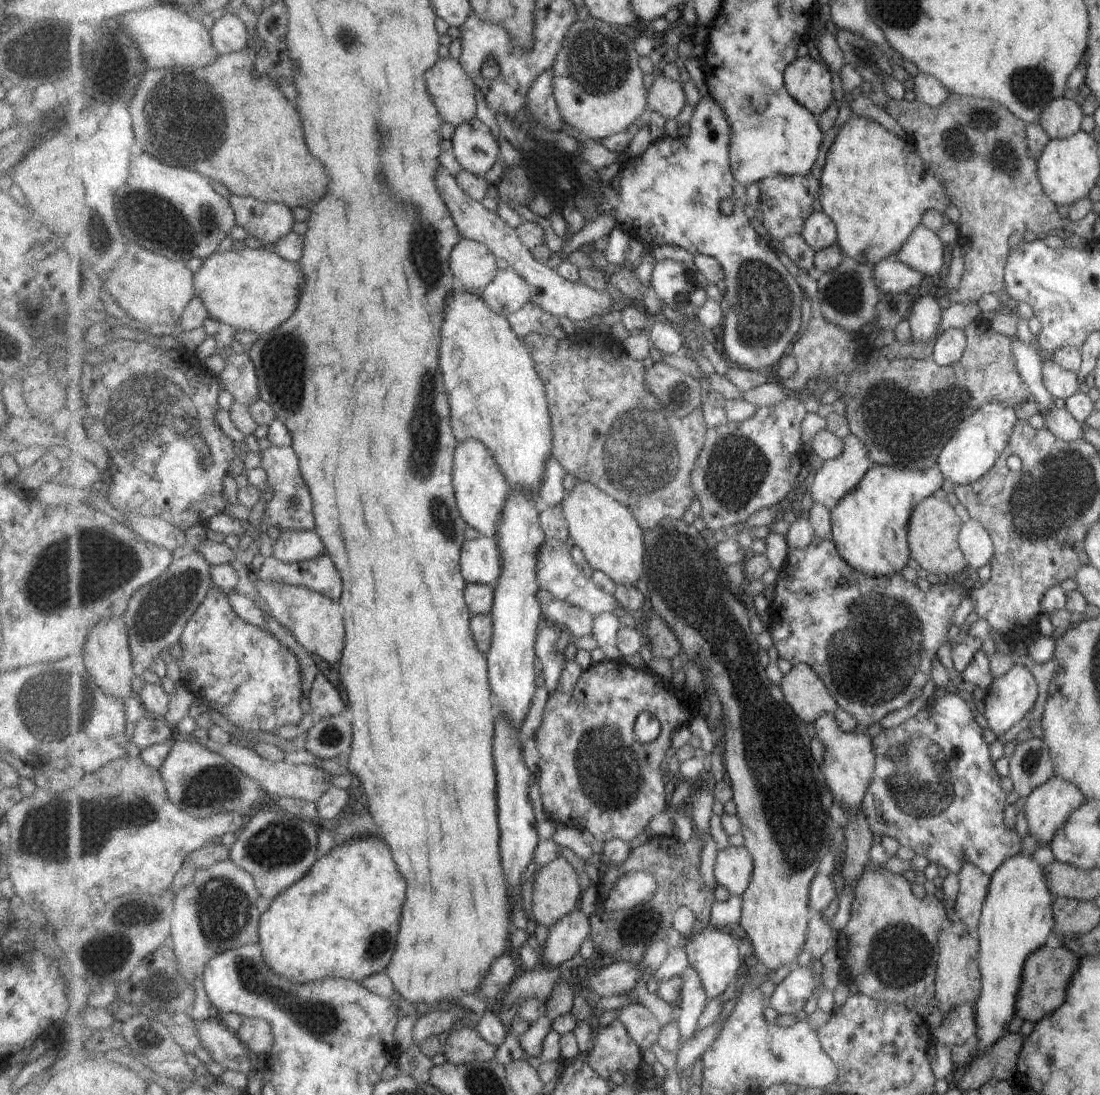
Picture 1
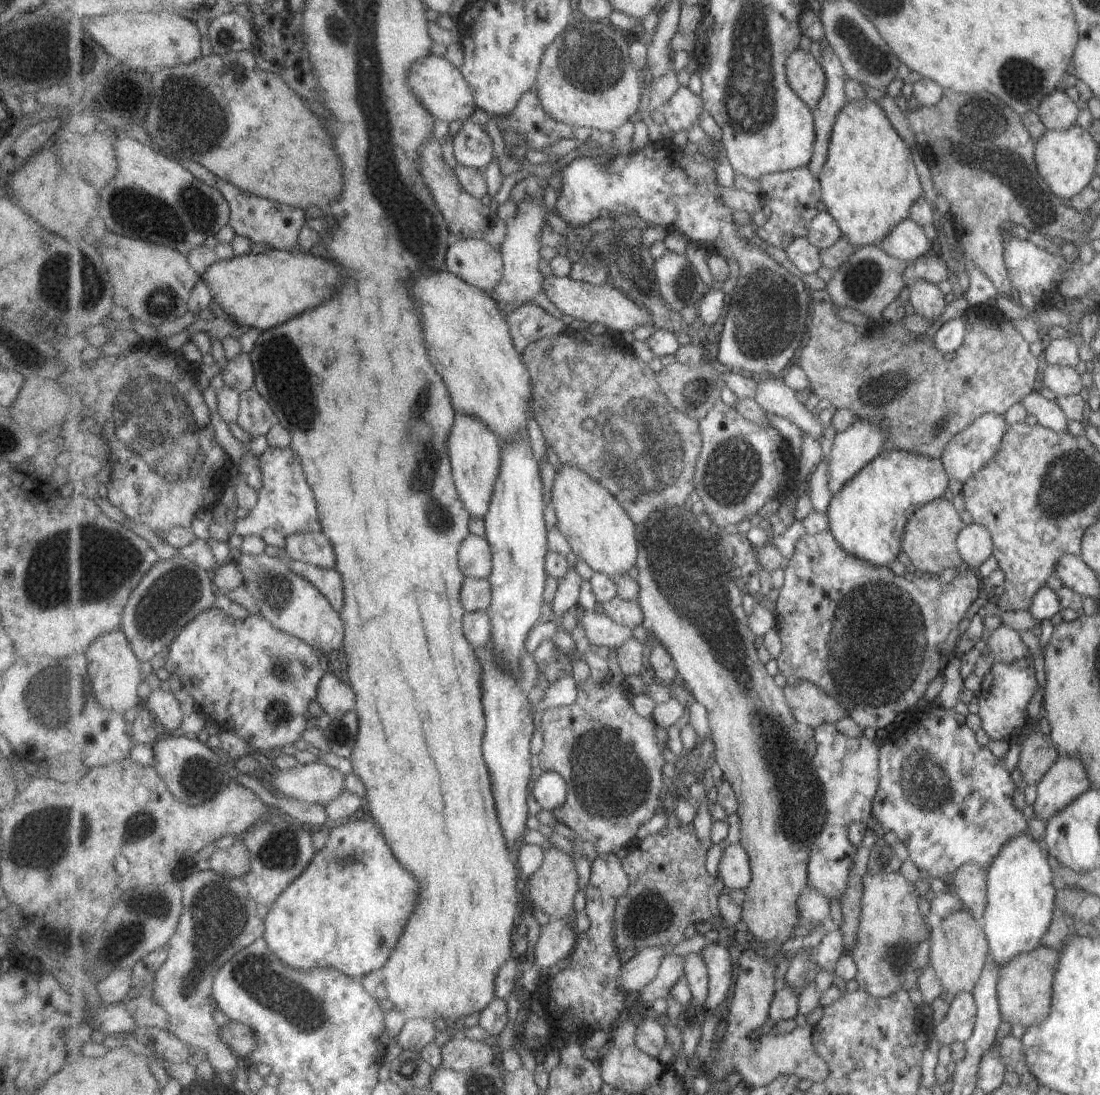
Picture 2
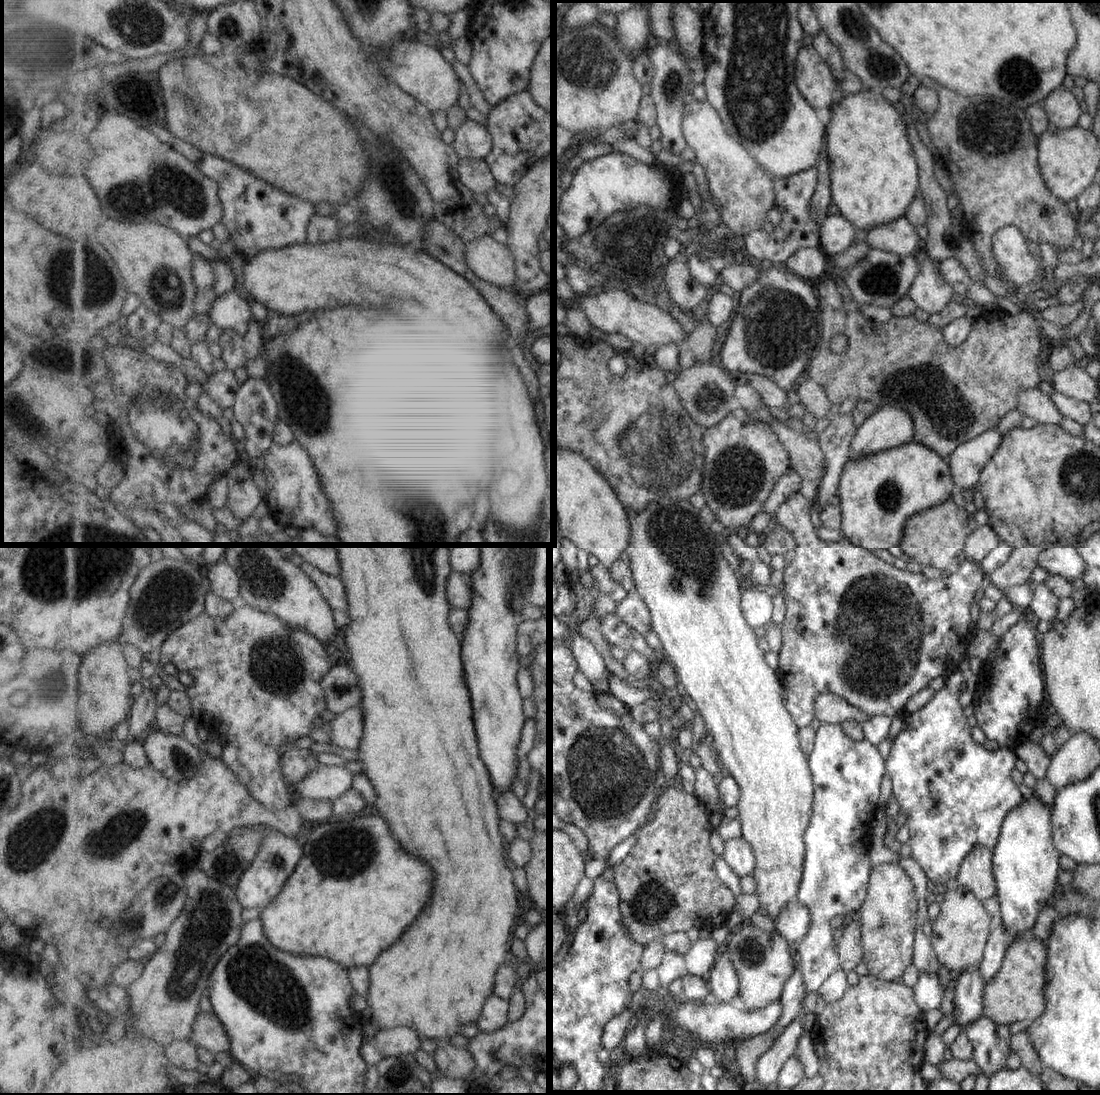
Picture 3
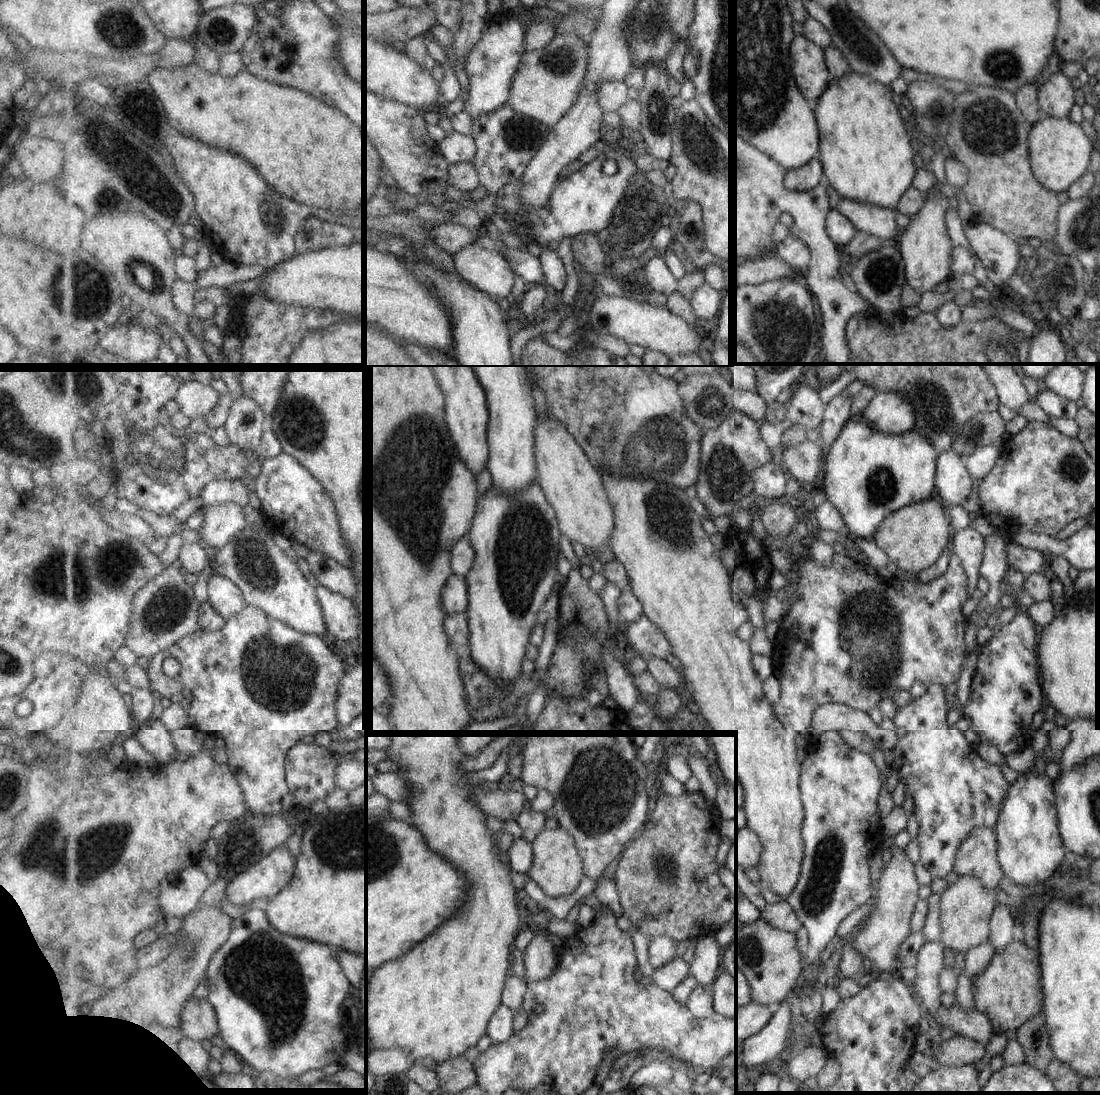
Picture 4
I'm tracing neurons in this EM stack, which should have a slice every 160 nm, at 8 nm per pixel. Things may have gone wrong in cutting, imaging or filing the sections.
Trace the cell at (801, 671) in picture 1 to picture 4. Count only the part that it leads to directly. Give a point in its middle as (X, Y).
(831, 718)

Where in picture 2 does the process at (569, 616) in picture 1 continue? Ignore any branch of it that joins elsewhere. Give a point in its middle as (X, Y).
(601, 630)

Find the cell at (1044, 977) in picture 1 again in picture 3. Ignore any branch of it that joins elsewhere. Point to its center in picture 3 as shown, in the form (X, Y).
(1017, 993)

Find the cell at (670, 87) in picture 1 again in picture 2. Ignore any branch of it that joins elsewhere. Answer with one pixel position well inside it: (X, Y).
(684, 110)

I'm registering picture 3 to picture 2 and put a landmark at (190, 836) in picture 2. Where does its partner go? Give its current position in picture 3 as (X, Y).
(185, 834)

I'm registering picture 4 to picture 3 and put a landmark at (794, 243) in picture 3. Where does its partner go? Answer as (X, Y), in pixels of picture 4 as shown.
(790, 237)

